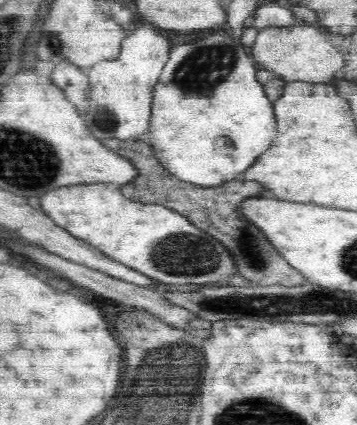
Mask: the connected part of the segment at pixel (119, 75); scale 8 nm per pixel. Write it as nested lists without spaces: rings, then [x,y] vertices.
[[[149,22],[140,23],[133,31],[125,31],[115,59],[103,59],[95,66],[84,68],[90,88],[82,115],[87,130],[96,138],[137,138],[148,131],[155,86],[173,47],[169,37],[161,33],[161,29]]]

